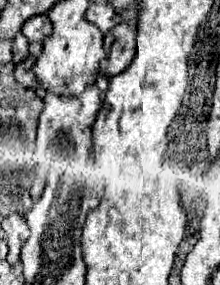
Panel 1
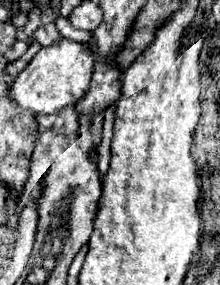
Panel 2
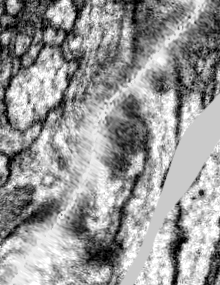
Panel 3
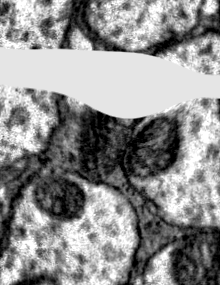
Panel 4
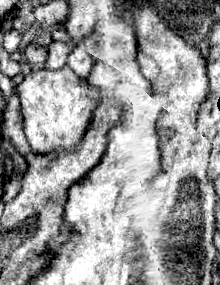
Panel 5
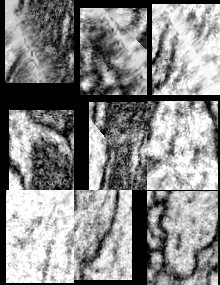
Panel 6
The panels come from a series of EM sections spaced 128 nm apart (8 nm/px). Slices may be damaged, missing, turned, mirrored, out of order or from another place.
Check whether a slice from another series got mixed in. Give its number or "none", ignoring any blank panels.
4

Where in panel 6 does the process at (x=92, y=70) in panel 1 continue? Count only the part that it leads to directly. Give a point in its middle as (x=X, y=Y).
(x=195, y=211)

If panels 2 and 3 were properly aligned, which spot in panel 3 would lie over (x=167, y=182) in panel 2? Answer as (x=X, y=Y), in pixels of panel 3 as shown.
(x=157, y=177)

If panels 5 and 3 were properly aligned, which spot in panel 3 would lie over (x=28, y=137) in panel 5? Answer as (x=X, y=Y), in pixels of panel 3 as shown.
(x=10, y=129)

